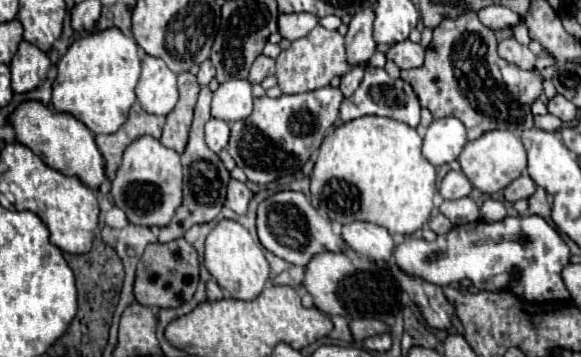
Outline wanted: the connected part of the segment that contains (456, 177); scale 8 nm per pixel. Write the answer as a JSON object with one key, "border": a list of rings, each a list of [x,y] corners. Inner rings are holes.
{"border":[[[450,171],[440,183],[440,195],[444,199],[462,199],[472,191],[472,183],[466,179],[462,171]]]}

